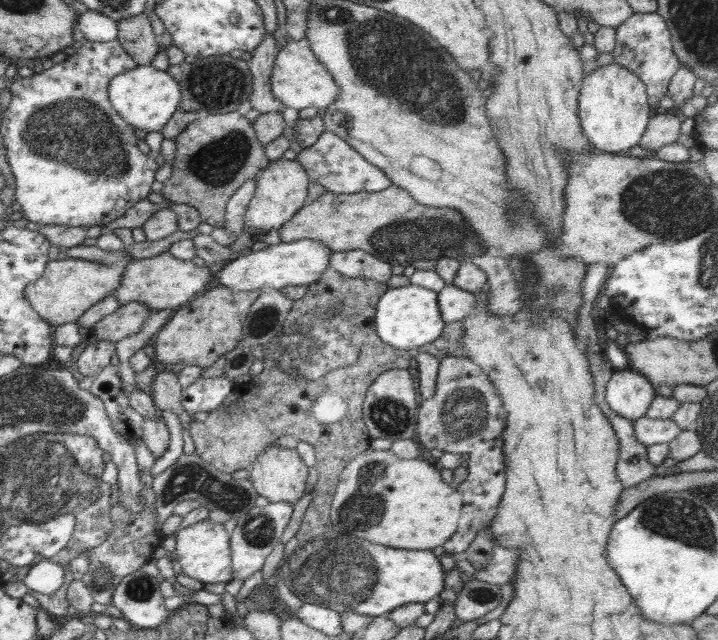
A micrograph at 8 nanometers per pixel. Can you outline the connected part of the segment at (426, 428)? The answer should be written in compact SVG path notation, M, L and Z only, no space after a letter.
M445 356L439 359L436 394L419 404L415 439L429 450L438 448L456 454L469 453L468 476L455 486L461 494L463 508L458 530L443 545L448 554L464 552L481 531L490 530L496 517L506 490L502 439L506 416L508 411L504 409L500 393L479 364L467 356Z

